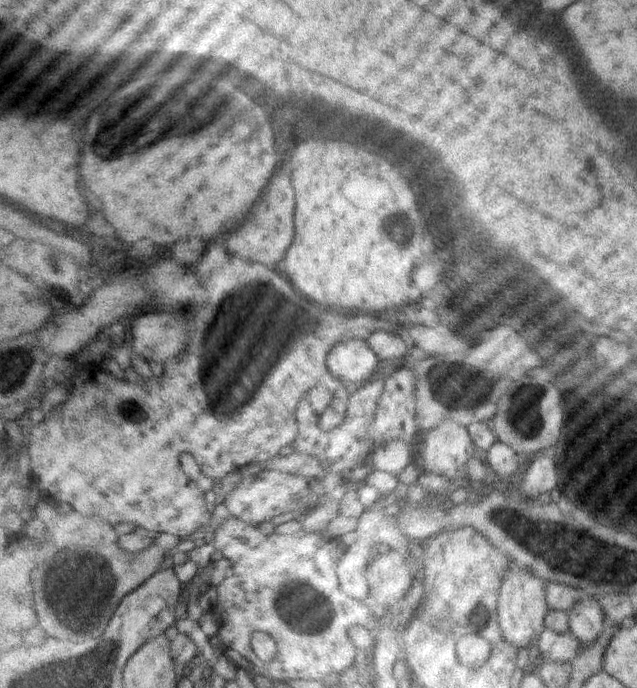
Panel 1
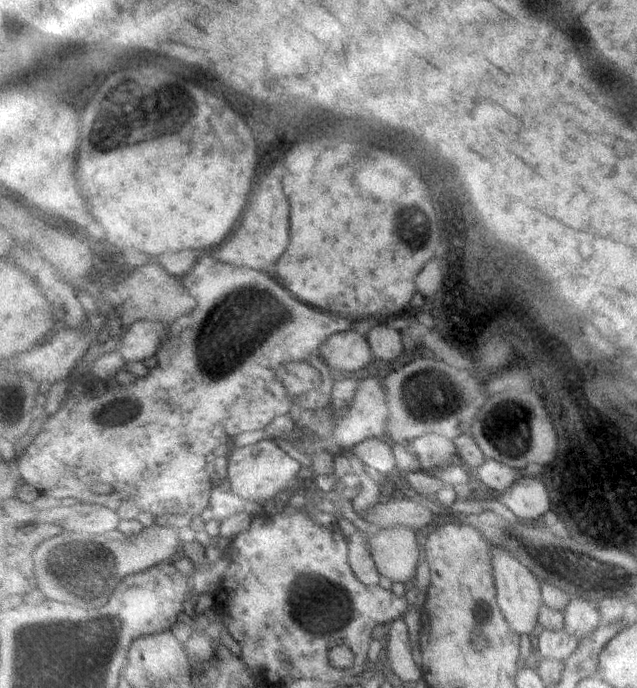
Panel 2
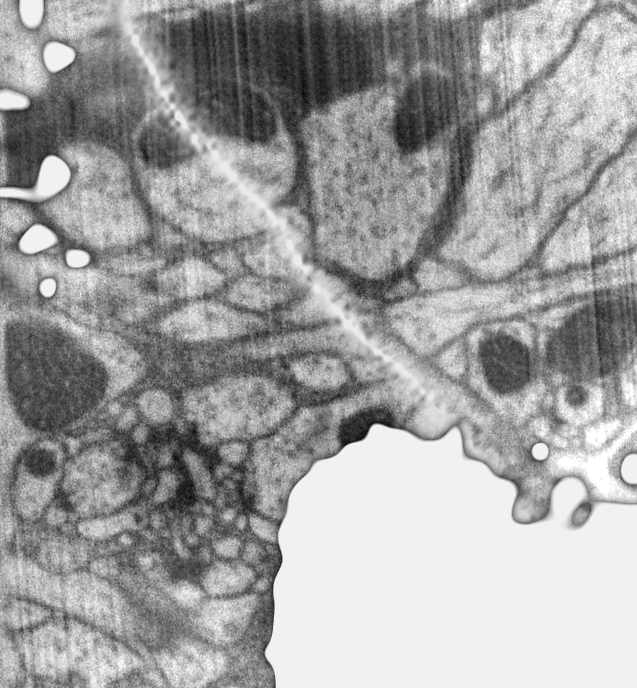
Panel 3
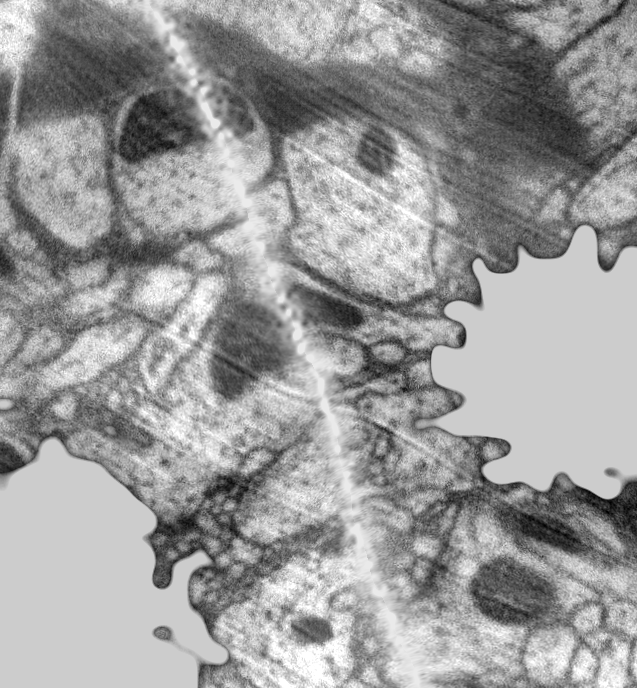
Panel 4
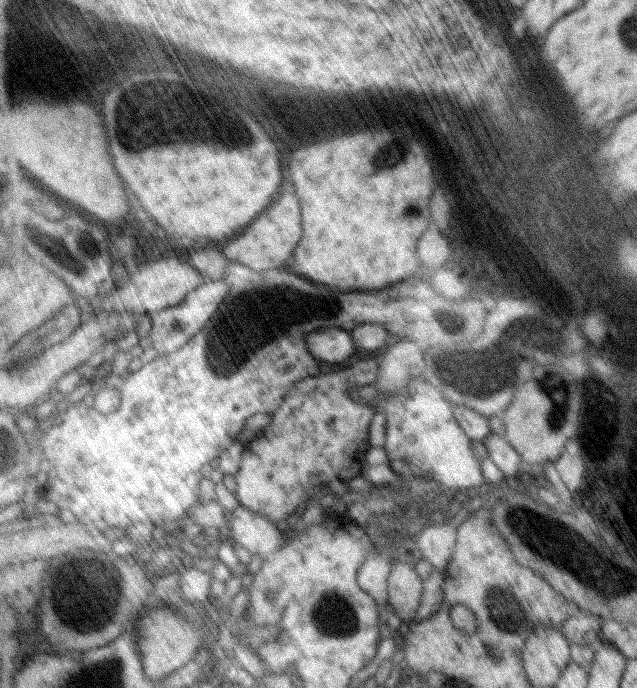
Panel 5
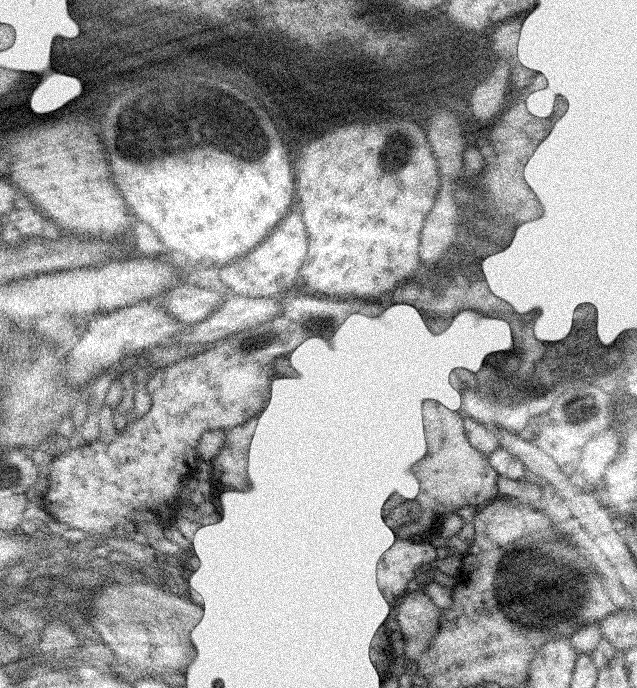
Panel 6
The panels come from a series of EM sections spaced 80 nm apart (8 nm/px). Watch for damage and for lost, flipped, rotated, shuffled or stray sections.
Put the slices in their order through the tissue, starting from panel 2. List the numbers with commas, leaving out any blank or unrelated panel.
2, 1, 5, 4, 6, 3

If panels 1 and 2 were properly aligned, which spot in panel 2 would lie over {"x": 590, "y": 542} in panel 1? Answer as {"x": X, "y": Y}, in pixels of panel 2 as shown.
{"x": 587, "y": 559}

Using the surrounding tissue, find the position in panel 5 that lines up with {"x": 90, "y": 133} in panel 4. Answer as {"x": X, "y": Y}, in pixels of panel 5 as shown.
{"x": 87, "y": 123}

